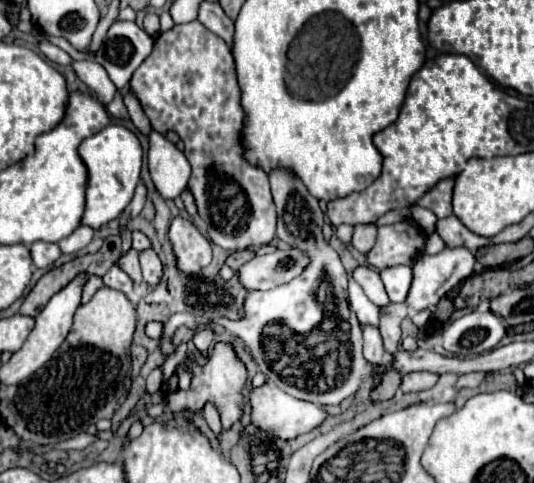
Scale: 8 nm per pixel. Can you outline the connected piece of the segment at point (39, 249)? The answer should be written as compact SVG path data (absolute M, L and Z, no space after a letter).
M35 241L35 243L29 247L29 251L31 251L33 265L35 265L37 269L51 267L51 265L59 259L59 255L61 255L57 243L45 243L45 241Z

